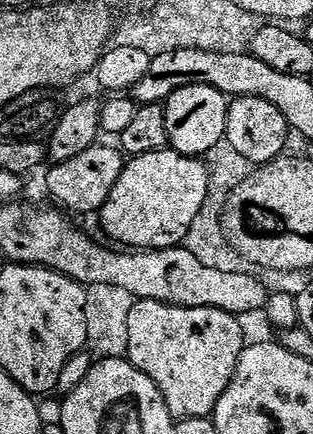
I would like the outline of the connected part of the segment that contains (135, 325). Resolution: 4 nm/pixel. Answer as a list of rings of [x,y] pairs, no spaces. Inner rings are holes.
[[[135,300],[128,320],[128,350],[126,359],[141,370],[161,390],[165,406],[176,418],[188,416],[210,417],[221,394],[229,386],[235,373],[239,355],[245,347],[245,328],[240,317],[216,308],[178,308],[156,300]]]

